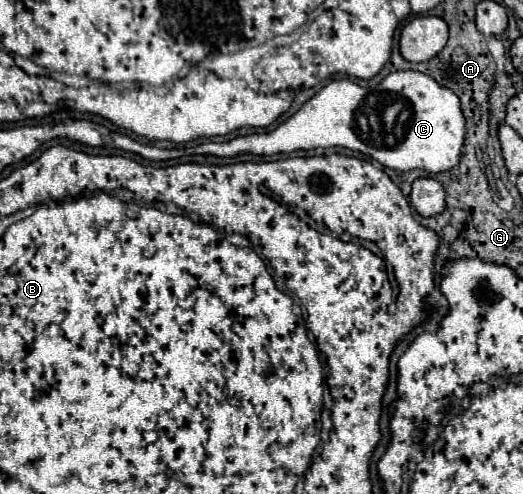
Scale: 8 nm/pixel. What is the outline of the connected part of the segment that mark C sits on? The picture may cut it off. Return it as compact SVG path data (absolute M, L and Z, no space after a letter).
M418 71L390 73L382 83L378 83L372 89L360 87L350 79L336 79L336 81L328 83L326 87L322 87L320 93L316 93L308 103L304 103L304 107L296 115L292 115L288 121L278 125L274 131L236 137L236 139L226 141L226 143L204 143L204 145L198 145L192 149L168 151L168 149L158 149L152 145L138 143L138 141L134 141L126 135L120 135L120 133L112 134L113 146L116 149L136 153L136 155L150 159L150 161L168 161L168 159L176 159L182 155L236 157L242 153L276 155L276 153L292 153L292 151L316 149L316 147L346 147L346 149L352 149L352 151L358 151L364 155L370 155L372 159L376 159L384 167L390 167L396 171L424 169L426 173L440 173L440 171L450 171L452 167L456 167L460 163L460 157L462 157L464 137L466 137L466 121L464 121L464 113L462 113L458 95L452 89L436 83L430 75L424 75Z

